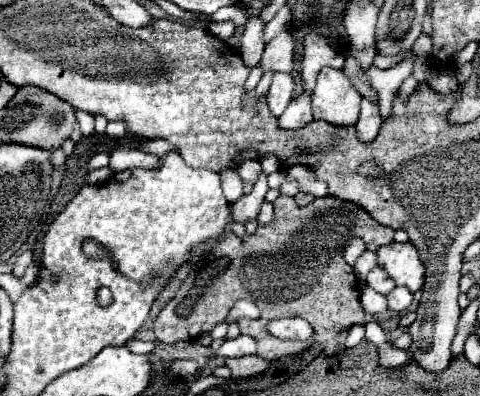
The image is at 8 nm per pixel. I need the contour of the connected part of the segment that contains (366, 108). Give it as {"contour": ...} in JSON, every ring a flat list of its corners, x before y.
{"contour":[[364,100,362,102,362,112,360,112,360,120,356,124,356,134,360,140,364,142,372,142,380,130,380,114,378,114,378,104]]}

